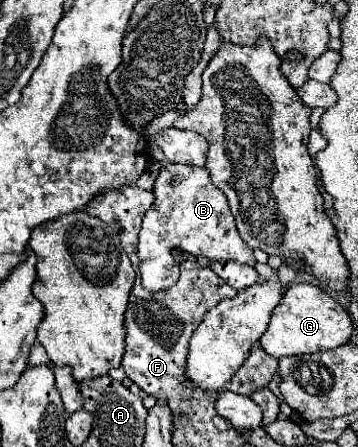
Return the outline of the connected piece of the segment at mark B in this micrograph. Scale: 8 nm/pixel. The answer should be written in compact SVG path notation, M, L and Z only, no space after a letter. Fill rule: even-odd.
M170 163L160 169L160 177L154 183L154 195L156 201L146 211L138 241L144 289L160 291L172 287L178 281L178 265L172 257L172 247L180 247L182 251L192 255L202 255L210 261L232 259L244 265L256 263L252 249L236 231L226 195L218 187L214 187L206 169Z

